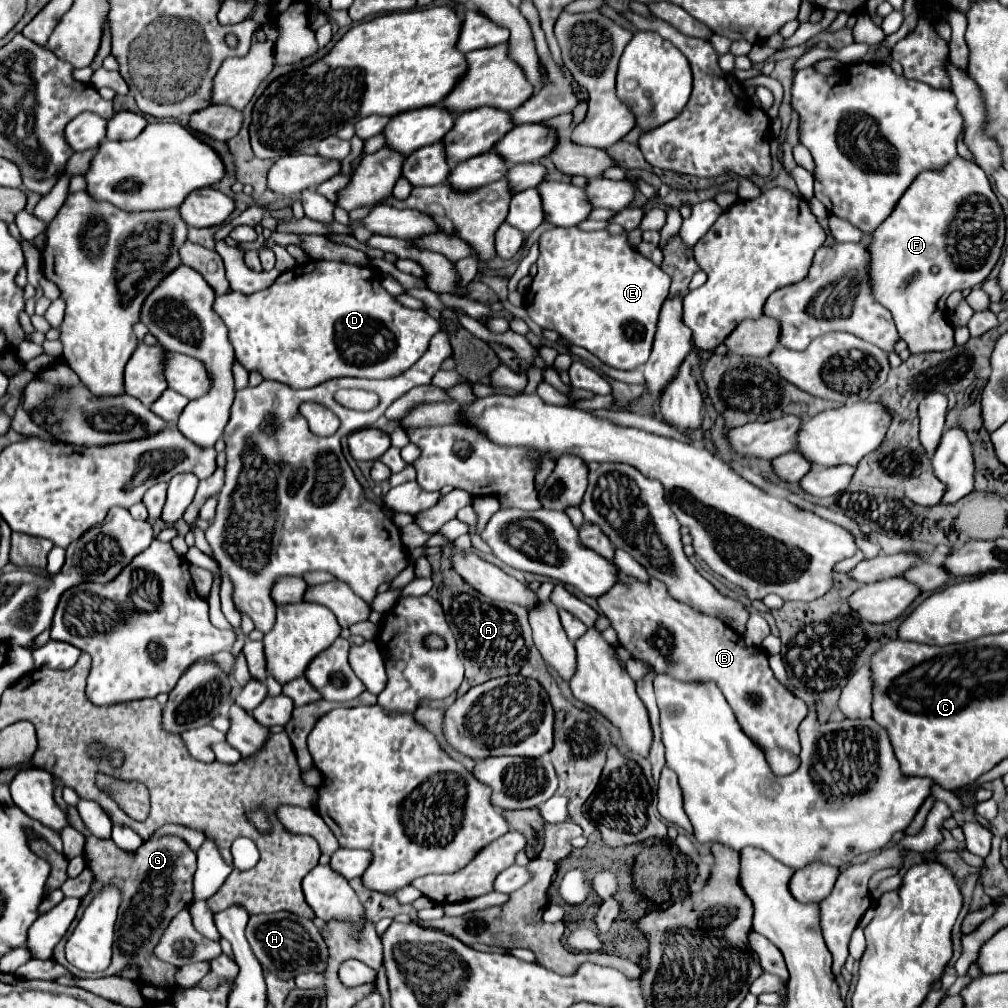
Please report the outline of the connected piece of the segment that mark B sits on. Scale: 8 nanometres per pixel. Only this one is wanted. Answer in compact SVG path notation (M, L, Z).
M618 571L618 582L613 590L597 598L597 602L601 614L611 620L611 626L619 636L619 644L625 646L633 658L649 662L655 672L667 672L675 678L681 676L681 680L717 682L743 732L765 748L771 770L777 776L797 770L801 752L797 728L807 716L807 704L777 682L763 648L749 648L743 636L721 620L677 602L669 596L665 584L655 578L645 584Z

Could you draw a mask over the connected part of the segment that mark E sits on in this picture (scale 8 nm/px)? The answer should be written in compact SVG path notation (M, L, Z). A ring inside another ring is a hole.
M553 228L539 238L539 272L525 298L529 316L541 328L555 330L569 342L589 350L603 364L619 370L635 370L649 360L661 304L669 296L669 276L629 244L627 232L619 236L607 230L585 232L581 228Z

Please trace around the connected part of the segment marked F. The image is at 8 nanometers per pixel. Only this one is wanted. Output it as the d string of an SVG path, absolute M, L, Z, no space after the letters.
M957 156L941 170L925 170L925 174L919 174L913 180L913 186L909 186L901 196L893 214L873 232L873 240L869 244L873 294L877 302L893 314L897 332L911 352L941 352L955 346L953 326L945 318L945 300L951 292L973 288L989 276L1001 256L1005 230L1005 212L987 174L975 162Z

